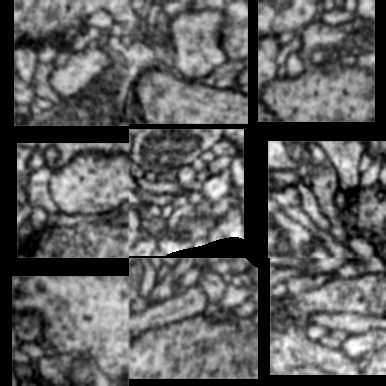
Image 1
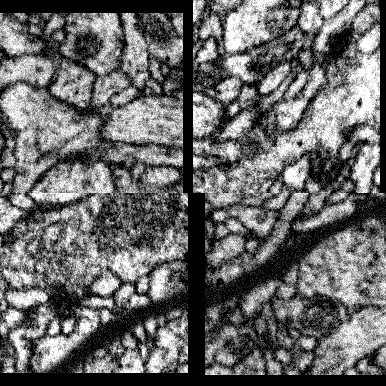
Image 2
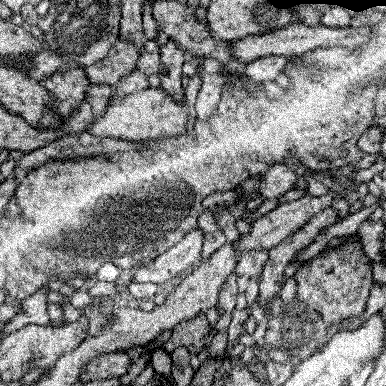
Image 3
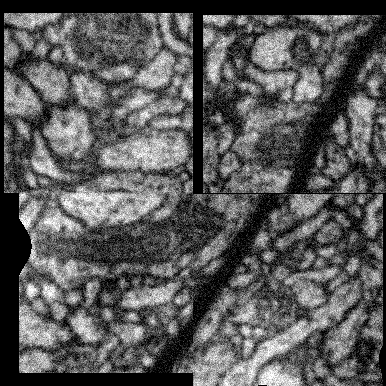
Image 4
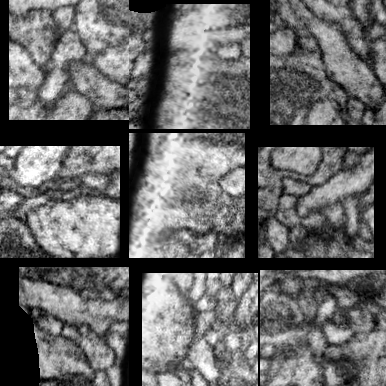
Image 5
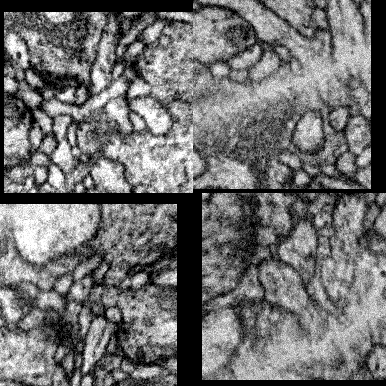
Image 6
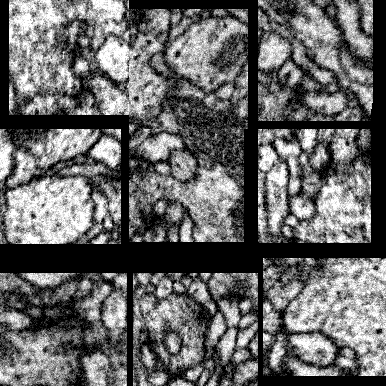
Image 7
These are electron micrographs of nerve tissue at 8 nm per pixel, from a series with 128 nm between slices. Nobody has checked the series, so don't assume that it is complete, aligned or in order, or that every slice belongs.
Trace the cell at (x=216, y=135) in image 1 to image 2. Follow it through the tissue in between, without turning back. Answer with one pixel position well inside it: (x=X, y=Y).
(x=177, y=284)

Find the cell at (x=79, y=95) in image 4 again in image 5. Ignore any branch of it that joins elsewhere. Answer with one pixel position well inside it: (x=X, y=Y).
(x=126, y=64)

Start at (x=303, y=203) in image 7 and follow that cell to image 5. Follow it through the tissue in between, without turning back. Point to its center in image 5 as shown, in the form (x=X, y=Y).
(x=337, y=217)

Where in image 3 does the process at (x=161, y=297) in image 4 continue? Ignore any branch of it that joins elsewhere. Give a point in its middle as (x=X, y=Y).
(x=181, y=258)

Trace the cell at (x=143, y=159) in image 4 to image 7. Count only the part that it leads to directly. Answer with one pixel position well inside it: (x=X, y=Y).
(x=46, y=136)

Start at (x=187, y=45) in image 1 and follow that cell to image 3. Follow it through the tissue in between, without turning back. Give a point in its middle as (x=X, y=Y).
(x=68, y=88)

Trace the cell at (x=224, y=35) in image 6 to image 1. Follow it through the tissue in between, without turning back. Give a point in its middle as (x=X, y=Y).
(x=275, y=145)

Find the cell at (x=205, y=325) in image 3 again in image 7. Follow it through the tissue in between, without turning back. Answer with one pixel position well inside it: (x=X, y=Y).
(x=190, y=321)

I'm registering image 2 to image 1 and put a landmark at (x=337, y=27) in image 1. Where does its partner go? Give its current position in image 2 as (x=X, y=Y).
(x=212, y=58)

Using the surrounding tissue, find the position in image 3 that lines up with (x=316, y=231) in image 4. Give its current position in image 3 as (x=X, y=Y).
(x=333, y=224)

